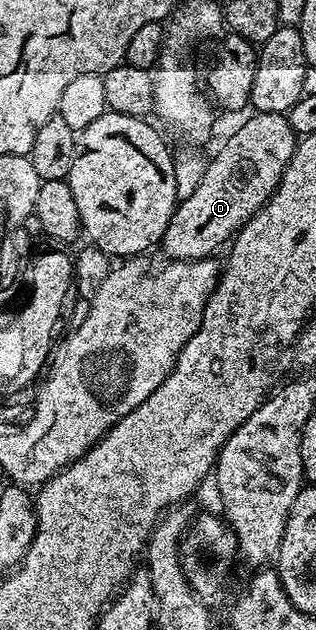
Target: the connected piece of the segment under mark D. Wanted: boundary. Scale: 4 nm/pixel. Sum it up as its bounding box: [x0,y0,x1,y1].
[159,112,299,262]

